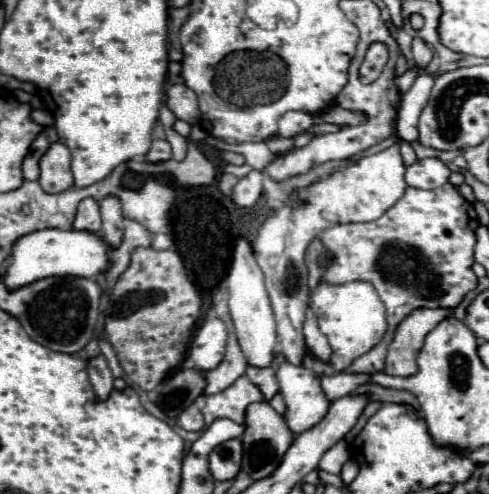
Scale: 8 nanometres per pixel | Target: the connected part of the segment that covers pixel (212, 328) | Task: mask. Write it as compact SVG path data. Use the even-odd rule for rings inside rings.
M219 318L205 320L191 340L189 358L195 362L195 368L199 372L207 374L209 370L215 370L215 366L219 366L219 358L223 358L225 344L227 344L225 324Z

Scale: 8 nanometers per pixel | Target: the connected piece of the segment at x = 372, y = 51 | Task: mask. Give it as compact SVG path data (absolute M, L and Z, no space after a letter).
M379 42L371 44L365 54L365 60L361 64L361 82L371 84L373 80L377 80L377 76L381 74L385 64L387 64L387 46L383 46Z

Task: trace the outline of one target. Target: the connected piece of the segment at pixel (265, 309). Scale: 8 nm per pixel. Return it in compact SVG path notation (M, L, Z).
M237 238L235 252L233 252L233 264L227 274L229 282L229 312L235 324L235 332L241 344L241 350L245 358L255 366L269 366L275 354L277 346L277 332L275 332L275 318L271 310L271 302L267 298L265 282L263 282L263 270L259 270L259 264L255 262L253 246L247 238Z

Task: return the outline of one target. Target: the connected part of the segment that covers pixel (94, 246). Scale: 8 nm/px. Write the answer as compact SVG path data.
M47 228L39 232L31 232L27 236L21 236L11 252L11 258L5 268L5 284L7 288L15 290L25 284L31 284L41 278L49 276L81 276L91 278L103 272L109 264L107 258L109 246L103 240L101 232L89 232L89 230L59 230L59 228Z

